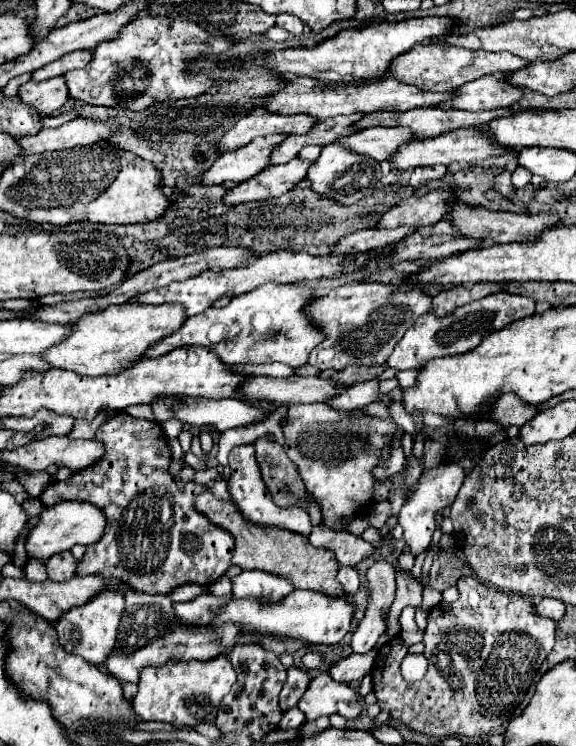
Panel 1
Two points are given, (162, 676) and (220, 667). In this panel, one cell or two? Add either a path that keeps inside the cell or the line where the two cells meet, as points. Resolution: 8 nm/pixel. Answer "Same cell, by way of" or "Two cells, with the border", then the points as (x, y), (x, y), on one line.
Same cell, by way of (193, 685)

